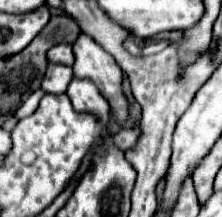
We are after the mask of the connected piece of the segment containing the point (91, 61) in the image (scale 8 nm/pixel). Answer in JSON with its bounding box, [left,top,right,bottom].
[73,33,131,125]

